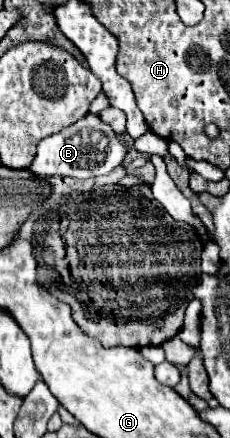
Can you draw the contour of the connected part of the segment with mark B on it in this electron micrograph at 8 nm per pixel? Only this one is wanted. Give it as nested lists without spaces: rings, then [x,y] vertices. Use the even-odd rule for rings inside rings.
[[[87,114],[65,130],[41,140],[37,146],[37,156],[31,162],[29,170],[35,176],[73,176],[73,178],[97,178],[109,174],[117,166],[125,162],[129,154],[127,144],[113,132],[109,124],[105,124],[99,116]]]

